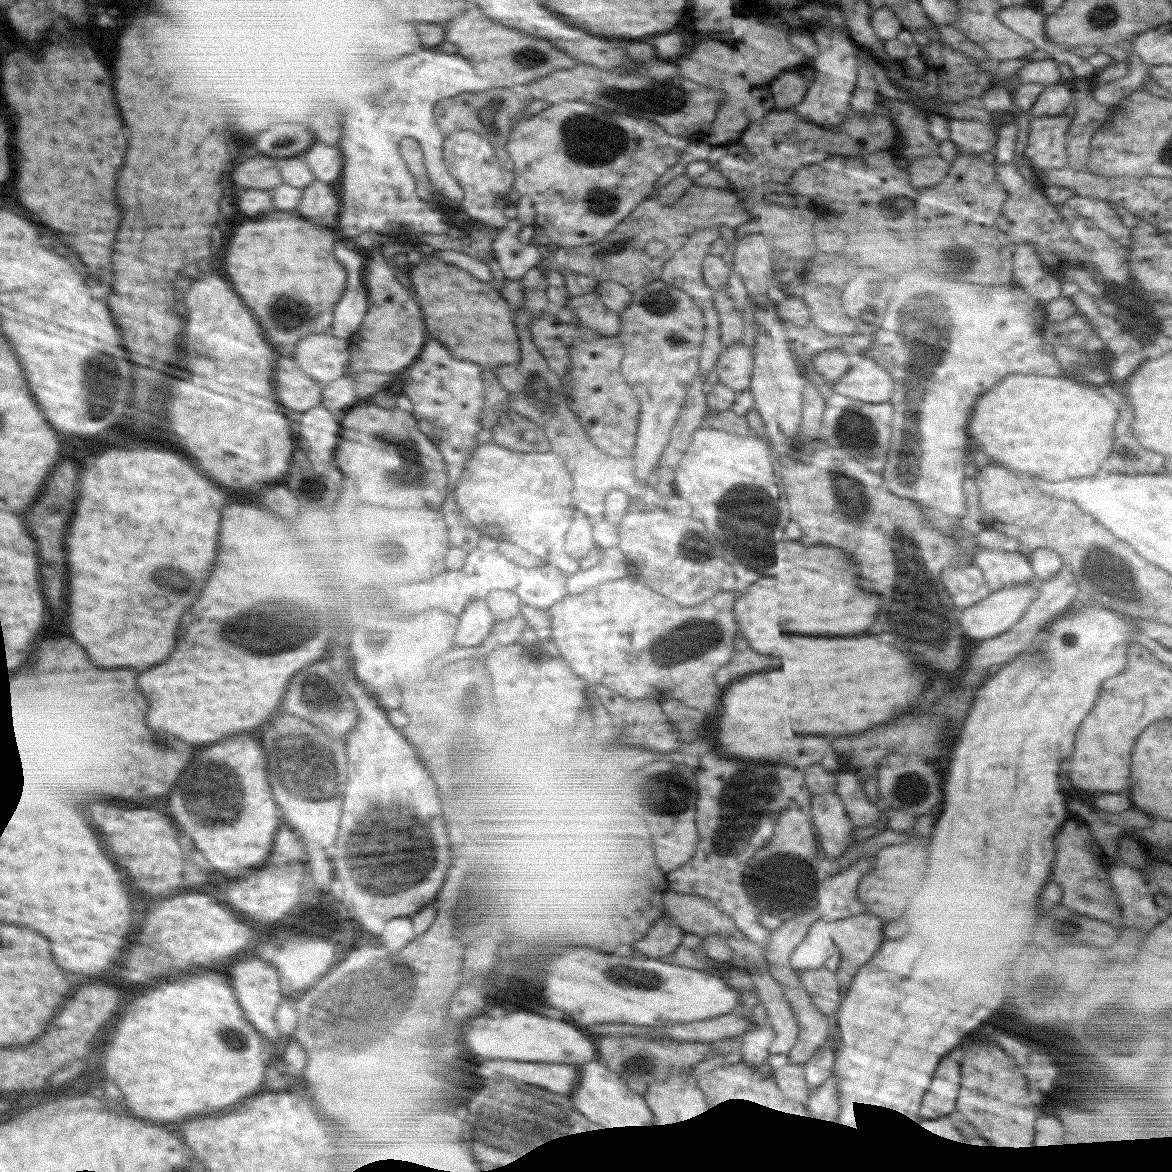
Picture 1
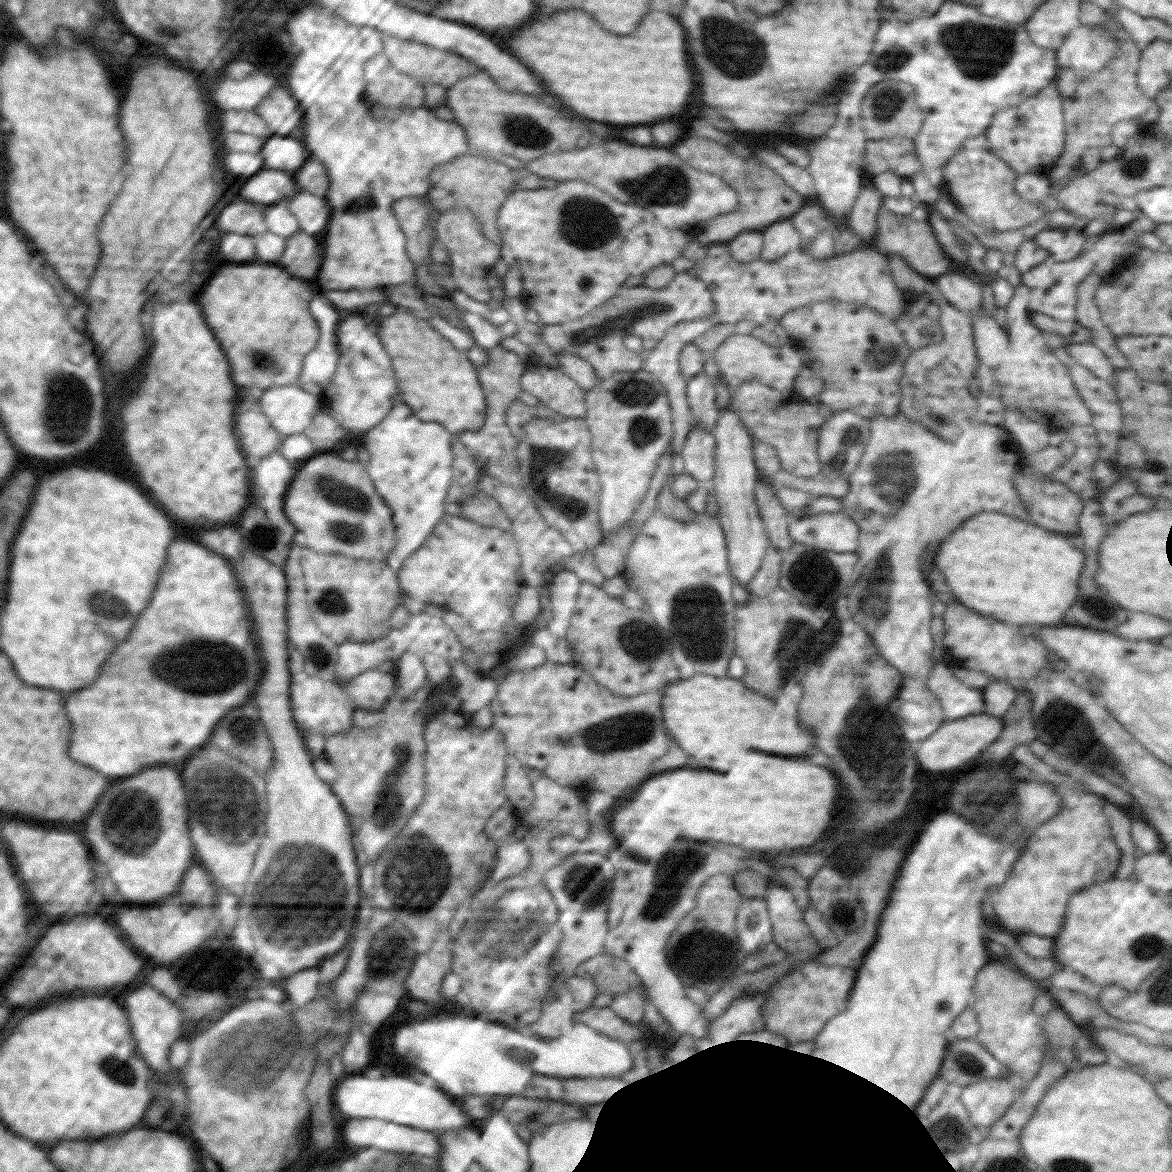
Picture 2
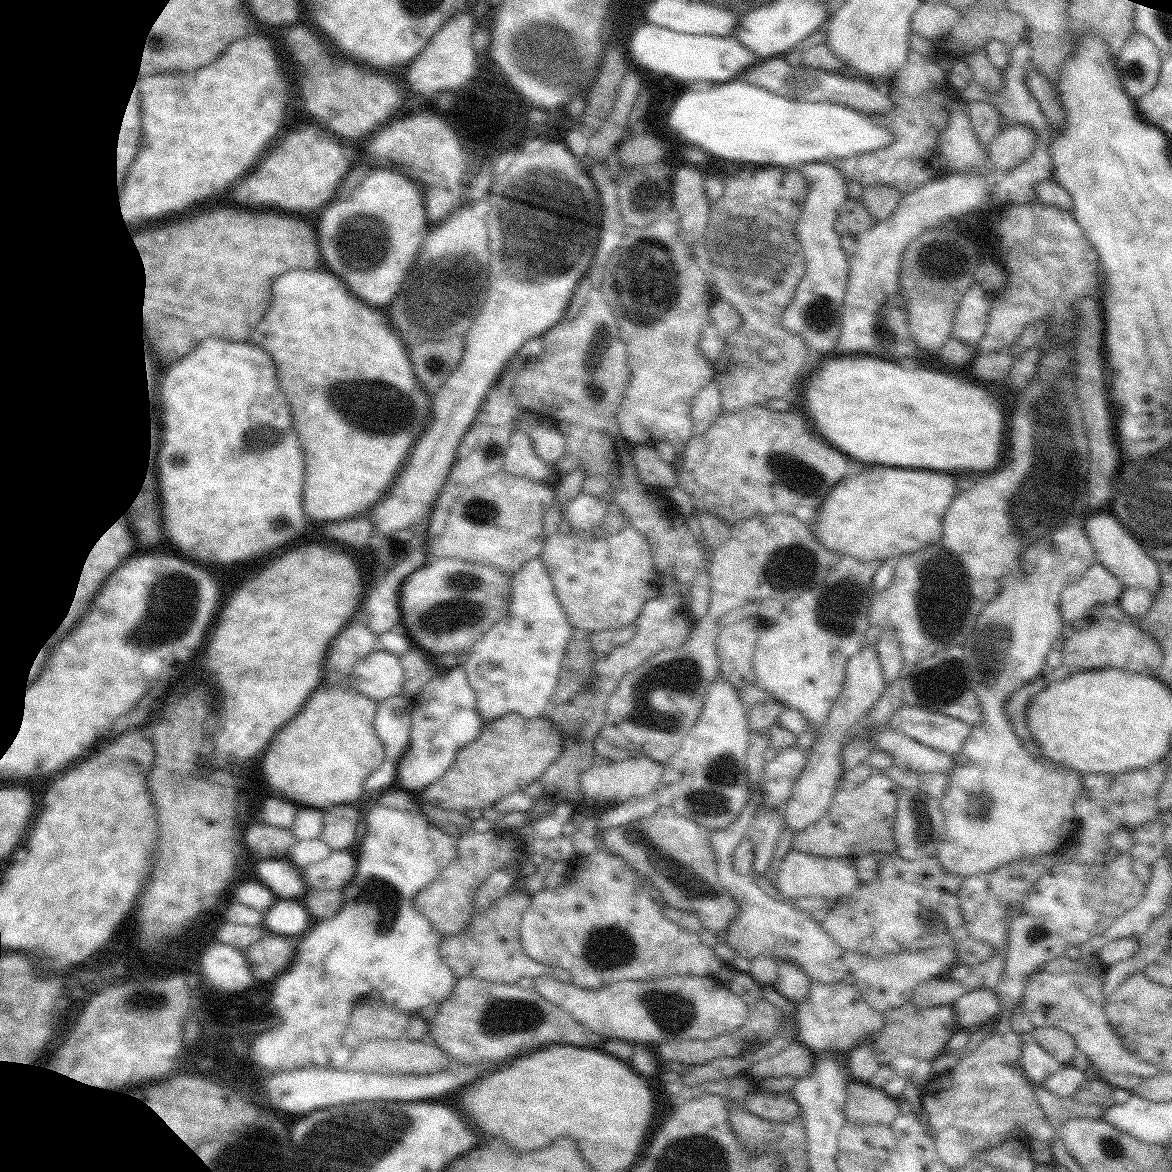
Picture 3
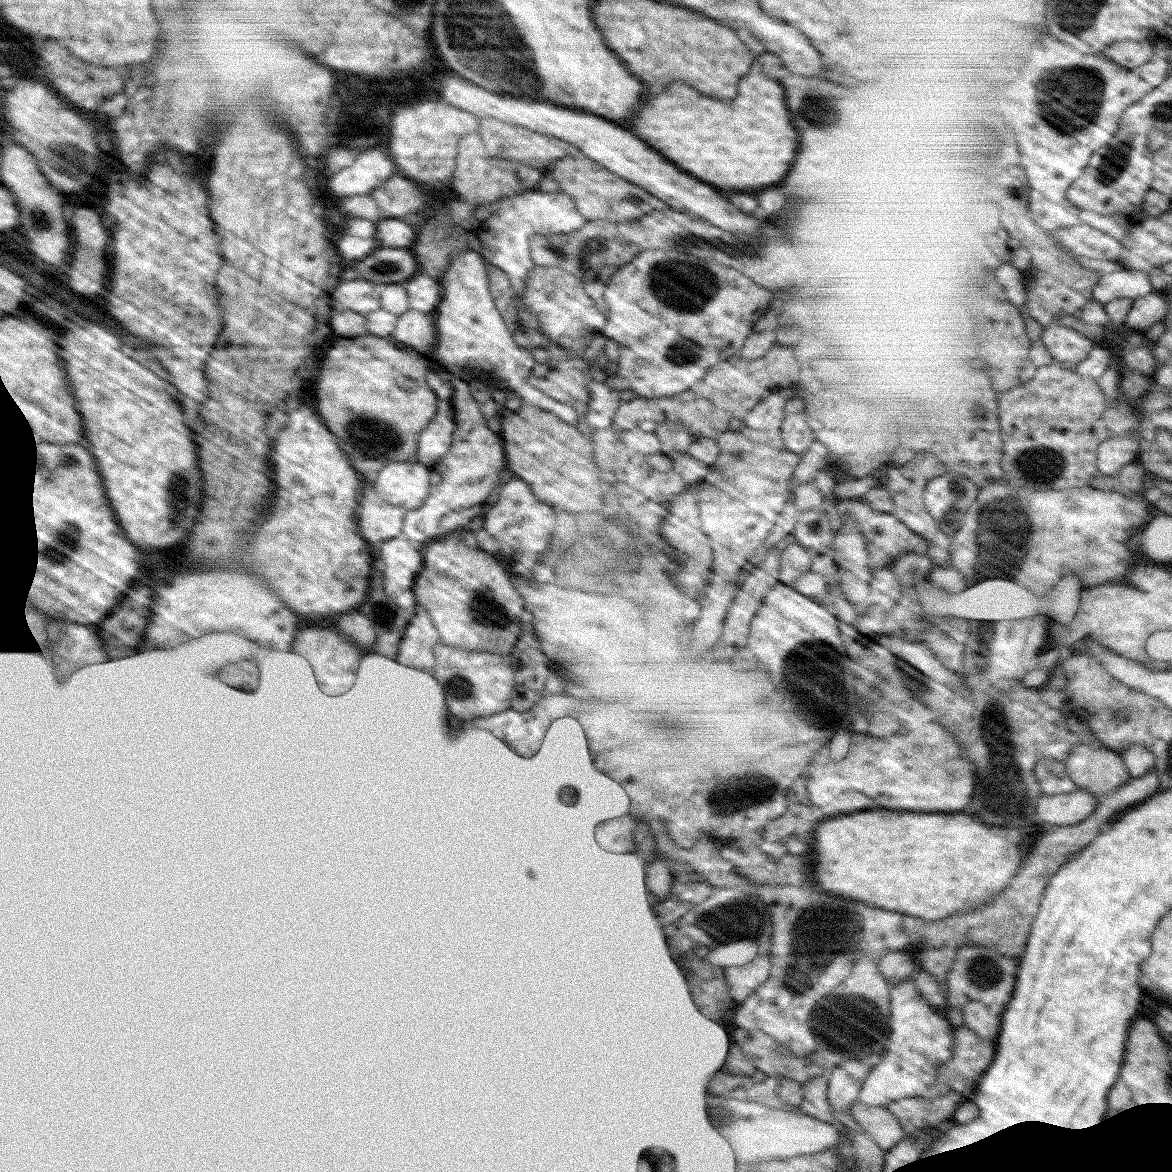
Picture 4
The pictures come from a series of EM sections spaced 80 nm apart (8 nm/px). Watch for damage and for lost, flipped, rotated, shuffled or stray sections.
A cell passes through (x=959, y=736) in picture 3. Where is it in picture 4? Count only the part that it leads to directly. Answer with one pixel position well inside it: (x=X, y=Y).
(x=947, y=584)

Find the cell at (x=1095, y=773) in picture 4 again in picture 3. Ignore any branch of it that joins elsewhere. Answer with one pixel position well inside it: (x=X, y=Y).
(x=1099, y=586)

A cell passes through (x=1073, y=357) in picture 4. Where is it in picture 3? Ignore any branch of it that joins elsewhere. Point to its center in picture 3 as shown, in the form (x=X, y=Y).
(x=973, y=1008)

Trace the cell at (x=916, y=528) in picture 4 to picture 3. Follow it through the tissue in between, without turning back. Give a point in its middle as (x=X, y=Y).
(x=859, y=823)

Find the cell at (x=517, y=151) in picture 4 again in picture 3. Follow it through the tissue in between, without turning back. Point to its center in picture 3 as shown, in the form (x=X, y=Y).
(x=399, y=1057)

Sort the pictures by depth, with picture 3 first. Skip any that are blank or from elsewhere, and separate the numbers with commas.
3, 2, 1, 4

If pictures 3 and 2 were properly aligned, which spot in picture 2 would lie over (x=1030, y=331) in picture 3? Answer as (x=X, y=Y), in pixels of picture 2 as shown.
(x=811, y=916)

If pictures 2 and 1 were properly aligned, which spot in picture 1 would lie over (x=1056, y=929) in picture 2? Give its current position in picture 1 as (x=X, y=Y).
(x=1126, y=779)

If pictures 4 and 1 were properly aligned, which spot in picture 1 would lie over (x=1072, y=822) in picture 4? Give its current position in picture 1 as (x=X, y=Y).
(x=989, y=634)

